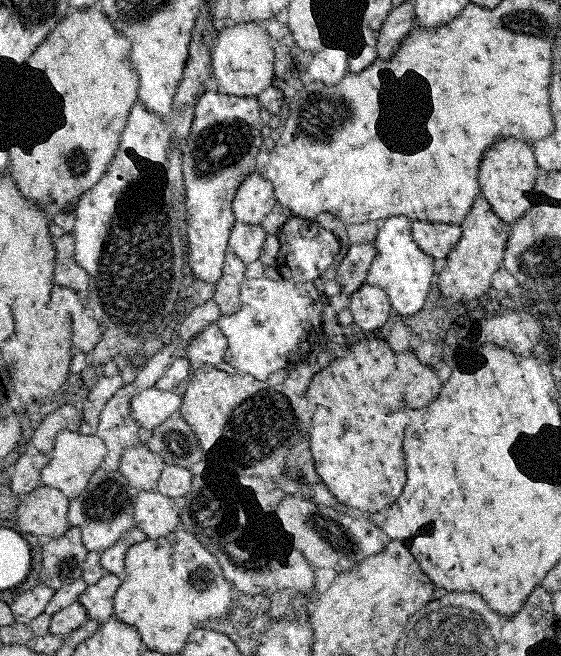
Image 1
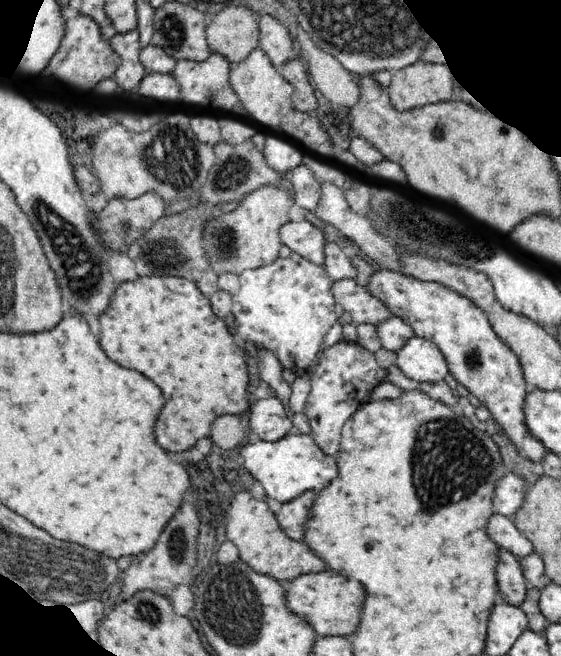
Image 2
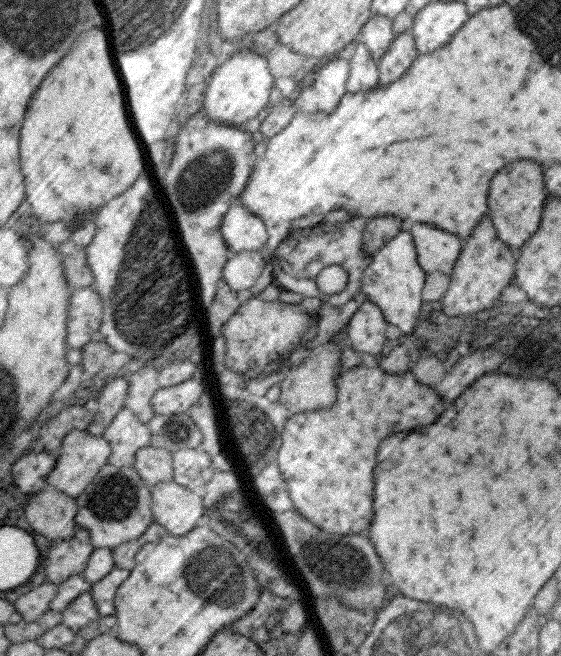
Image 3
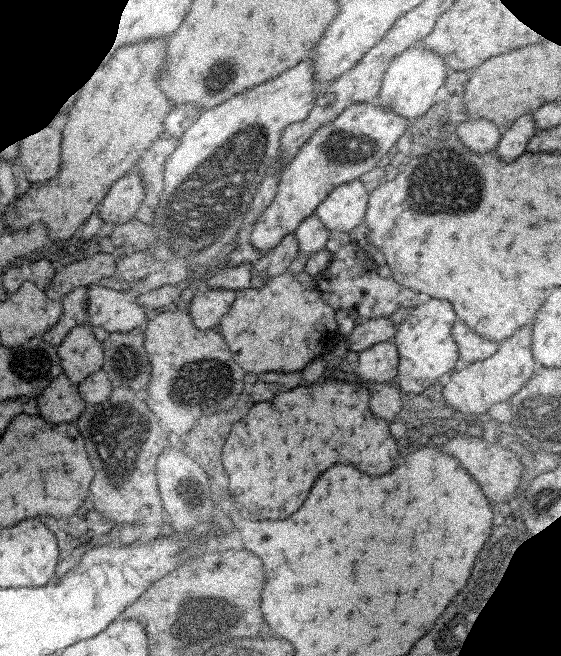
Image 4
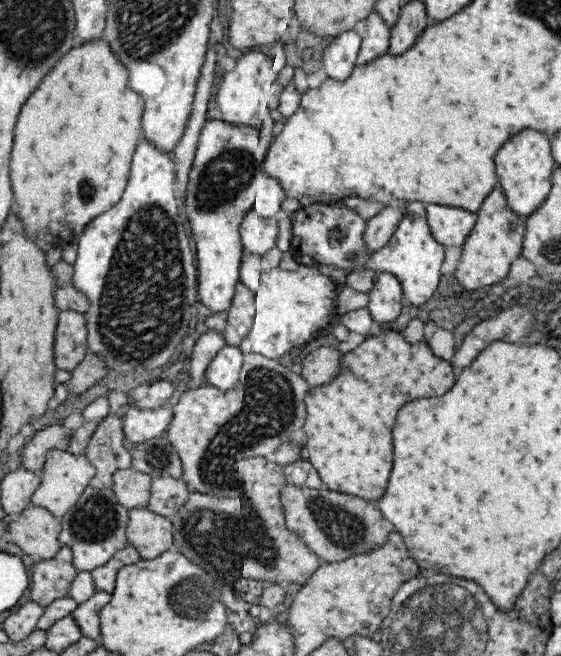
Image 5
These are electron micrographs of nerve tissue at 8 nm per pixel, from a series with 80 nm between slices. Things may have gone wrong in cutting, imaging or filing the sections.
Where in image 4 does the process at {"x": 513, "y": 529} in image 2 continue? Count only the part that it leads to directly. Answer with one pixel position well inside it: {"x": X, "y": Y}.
{"x": 514, "y": 140}

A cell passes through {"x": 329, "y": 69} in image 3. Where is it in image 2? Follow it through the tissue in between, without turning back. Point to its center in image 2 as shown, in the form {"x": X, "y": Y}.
{"x": 510, "y": 491}

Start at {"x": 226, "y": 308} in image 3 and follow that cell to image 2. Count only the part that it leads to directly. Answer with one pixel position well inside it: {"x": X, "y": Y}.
{"x": 364, "y": 307}

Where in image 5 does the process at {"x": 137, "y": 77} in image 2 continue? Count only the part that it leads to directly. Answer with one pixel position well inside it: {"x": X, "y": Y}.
{"x": 87, "y": 616}

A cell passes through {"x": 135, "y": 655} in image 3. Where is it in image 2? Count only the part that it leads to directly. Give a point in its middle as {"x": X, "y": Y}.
{"x": 85, "y": 60}

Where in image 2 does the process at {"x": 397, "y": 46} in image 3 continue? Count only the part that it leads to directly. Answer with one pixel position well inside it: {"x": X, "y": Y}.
{"x": 513, "y": 587}

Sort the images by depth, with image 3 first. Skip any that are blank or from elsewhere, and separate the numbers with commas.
3, 5, 1, 4, 2

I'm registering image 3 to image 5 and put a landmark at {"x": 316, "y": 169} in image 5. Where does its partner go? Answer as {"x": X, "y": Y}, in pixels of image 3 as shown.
{"x": 302, "y": 192}

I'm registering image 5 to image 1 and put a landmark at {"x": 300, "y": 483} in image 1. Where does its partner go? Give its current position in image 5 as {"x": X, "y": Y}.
{"x": 290, "y": 462}

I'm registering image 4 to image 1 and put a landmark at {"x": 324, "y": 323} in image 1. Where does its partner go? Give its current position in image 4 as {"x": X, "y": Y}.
{"x": 328, "y": 356}

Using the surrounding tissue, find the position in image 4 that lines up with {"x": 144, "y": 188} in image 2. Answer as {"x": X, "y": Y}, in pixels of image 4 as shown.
{"x": 146, "y": 457}

